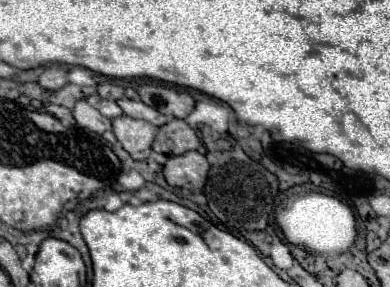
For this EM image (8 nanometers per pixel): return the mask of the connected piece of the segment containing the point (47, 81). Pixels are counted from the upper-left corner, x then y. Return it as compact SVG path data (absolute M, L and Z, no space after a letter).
M50 64L42 74L38 84L46 90L60 90L64 84L68 84L68 72L60 64Z

